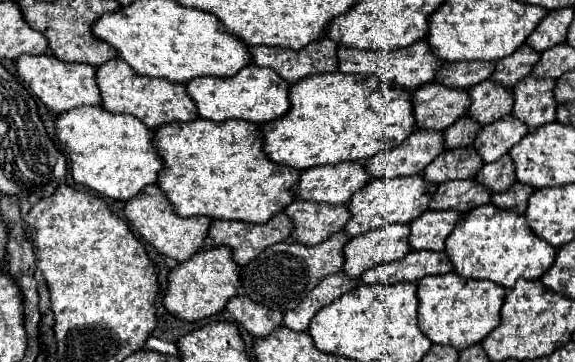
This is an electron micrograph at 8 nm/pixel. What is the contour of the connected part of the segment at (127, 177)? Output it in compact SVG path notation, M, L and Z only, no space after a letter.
M80 106L60 114L56 120L56 136L70 158L74 182L114 200L126 202L146 184L156 184L158 174L164 168L164 162L154 148L154 130L146 128L134 116L112 114L102 106Z

